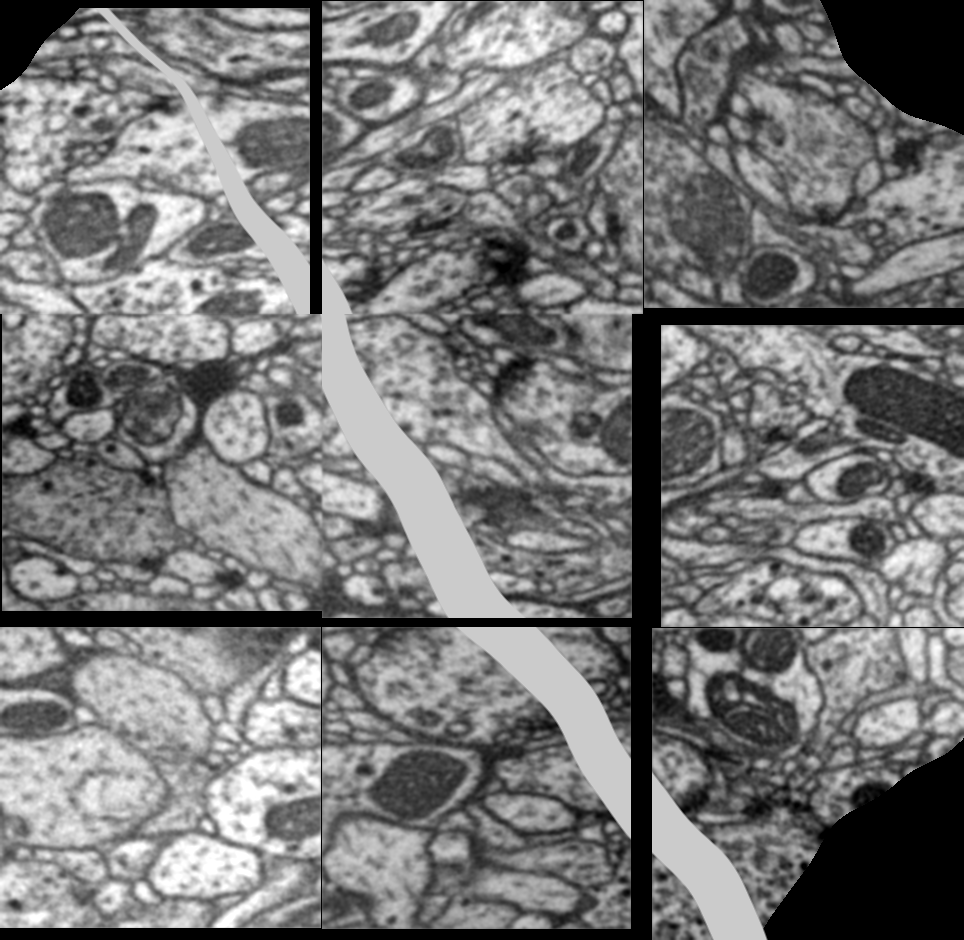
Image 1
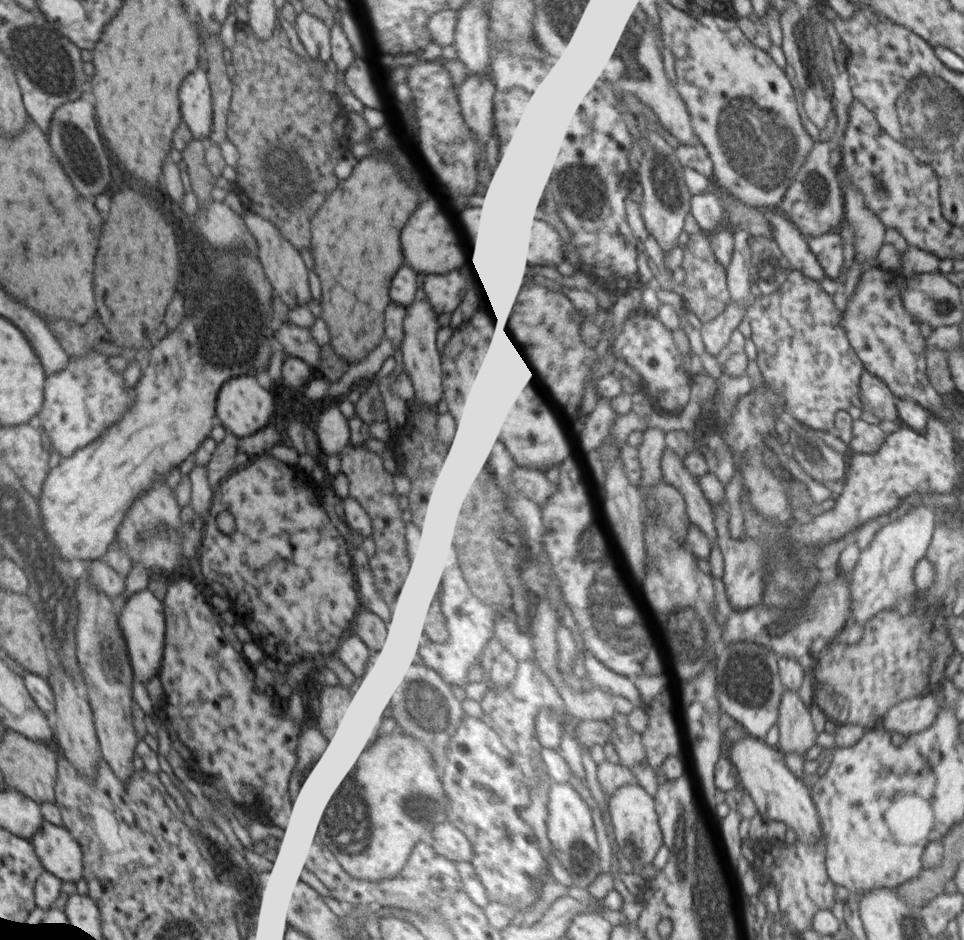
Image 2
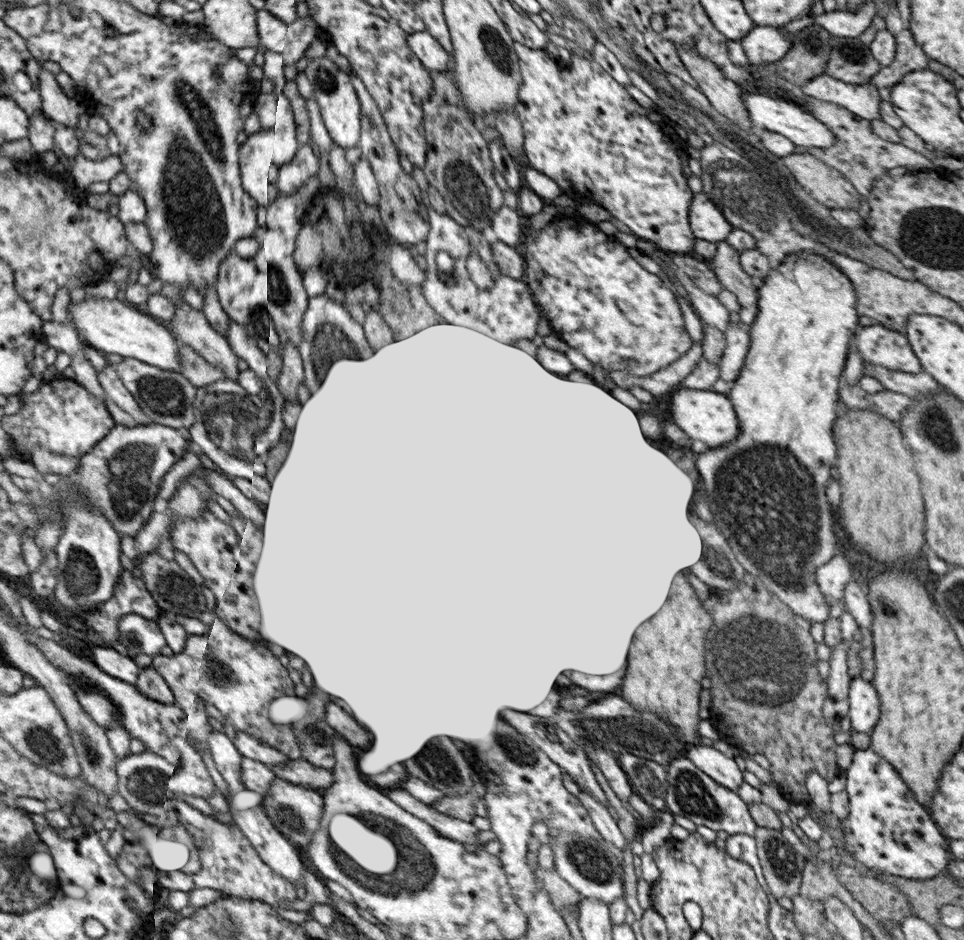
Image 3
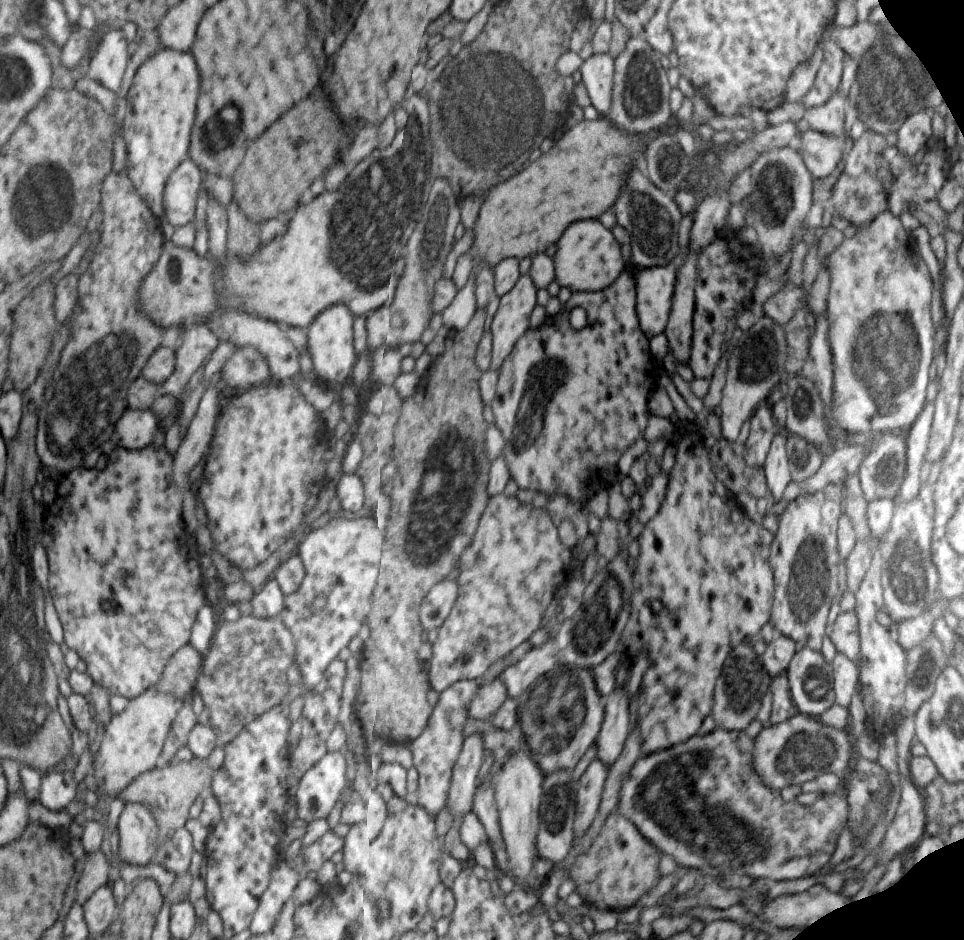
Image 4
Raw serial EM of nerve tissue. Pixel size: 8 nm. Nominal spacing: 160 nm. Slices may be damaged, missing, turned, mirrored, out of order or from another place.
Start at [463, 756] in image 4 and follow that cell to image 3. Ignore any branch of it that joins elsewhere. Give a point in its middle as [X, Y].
[242, 344]

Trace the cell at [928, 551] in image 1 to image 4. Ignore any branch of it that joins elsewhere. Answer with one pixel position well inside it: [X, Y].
[283, 877]

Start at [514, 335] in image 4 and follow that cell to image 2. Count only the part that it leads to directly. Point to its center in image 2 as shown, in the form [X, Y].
[421, 361]

